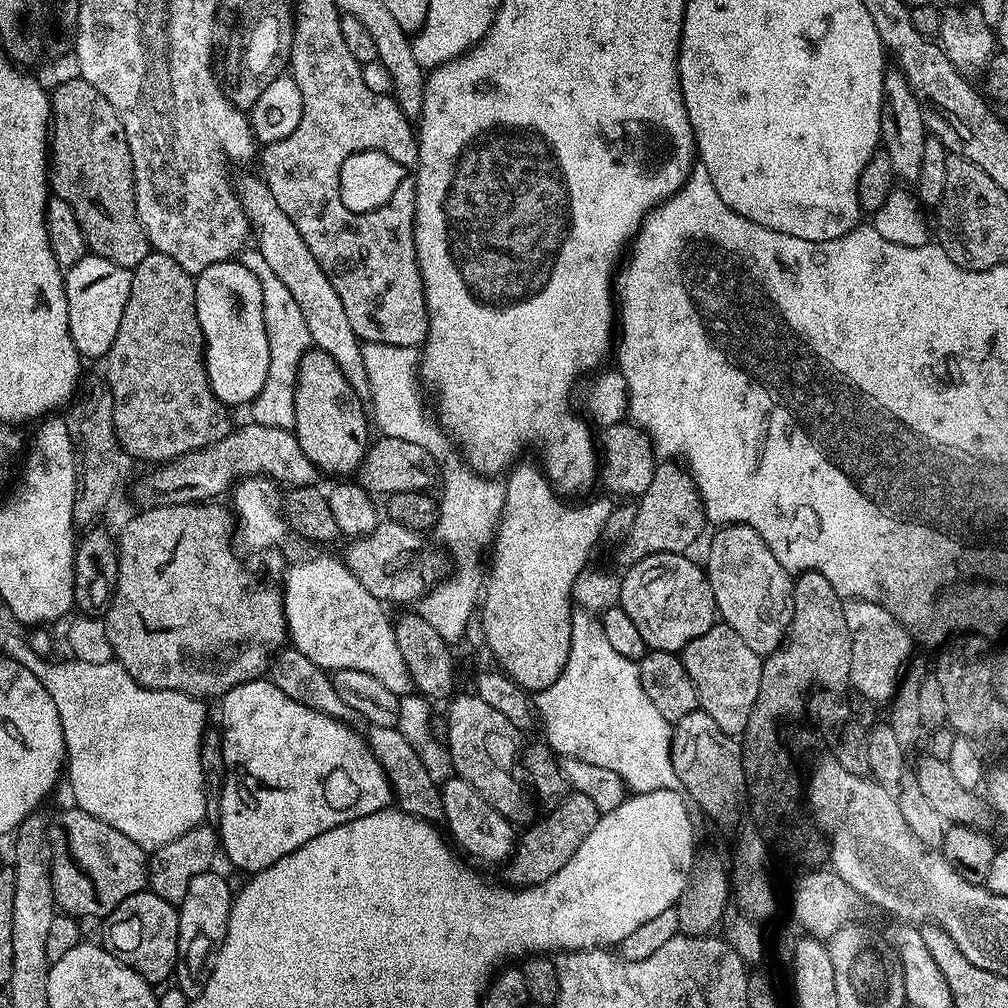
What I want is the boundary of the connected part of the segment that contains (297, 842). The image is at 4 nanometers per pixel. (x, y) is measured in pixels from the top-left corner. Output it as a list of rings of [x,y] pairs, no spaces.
[[[268,678],[247,680],[234,686],[229,692],[225,692],[223,696],[219,697],[218,704],[220,704],[218,729],[221,736],[222,758],[225,762],[218,835],[223,855],[228,855],[230,862],[228,864],[233,869],[240,869],[247,874],[266,870],[270,866],[274,866],[274,862],[278,862],[278,858],[286,858],[286,854],[290,854],[301,848],[306,842],[310,842],[310,838],[318,838],[318,834],[322,834],[334,826],[342,826],[354,818],[362,818],[366,814],[380,812],[393,803],[392,788],[388,785],[388,779],[382,766],[369,750],[367,739],[361,733],[359,736],[351,728],[351,723],[336,720],[332,716],[322,714],[319,710],[310,710],[310,706],[302,706],[302,702],[294,702],[294,698],[286,698],[286,694],[282,694],[282,690],[278,690],[278,686],[274,686],[271,679]]]

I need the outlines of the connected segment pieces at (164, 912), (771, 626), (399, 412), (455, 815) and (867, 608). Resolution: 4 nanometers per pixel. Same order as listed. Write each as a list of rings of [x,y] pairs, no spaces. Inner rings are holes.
[[[145,890],[130,894],[130,898],[123,900],[110,915],[103,917],[103,947],[107,948],[114,958],[118,958],[118,962],[130,966],[130,970],[134,970],[149,984],[163,985],[173,979],[176,971],[179,917],[177,905],[158,898],[156,892]]]
[[[731,522],[717,527],[715,531],[712,541],[708,544],[706,571],[719,619],[728,624],[730,630],[734,630],[734,634],[738,634],[738,638],[742,638],[742,642],[750,646],[750,650],[767,654],[774,647],[772,635],[776,632],[776,619],[779,618],[780,611],[782,616],[786,608],[786,597],[790,592],[789,569],[782,567],[780,560],[770,554],[770,546],[766,546],[764,537],[757,534],[756,529],[751,528],[749,524]]]
[[[382,342],[361,343],[362,366],[366,366],[368,379],[367,399],[370,401],[370,420],[380,436],[403,438],[422,446],[436,461],[446,463],[448,468],[456,468],[456,451],[453,441],[440,426],[439,419],[433,418],[424,409],[424,396],[420,393],[422,381],[418,371],[418,356],[406,346],[390,346]]]
[[[455,774],[439,785],[440,806],[442,809],[443,823],[448,823],[448,828],[452,831],[451,839],[461,844],[472,856],[477,856],[480,860],[502,860],[507,861],[513,853],[513,849],[518,840],[518,832],[512,828],[513,821],[508,820],[470,782],[466,782],[462,777]]]
[[[845,599],[844,617],[850,641],[848,675],[851,687],[870,701],[891,701],[902,674],[904,655],[908,652],[909,633],[887,610],[869,600]]]

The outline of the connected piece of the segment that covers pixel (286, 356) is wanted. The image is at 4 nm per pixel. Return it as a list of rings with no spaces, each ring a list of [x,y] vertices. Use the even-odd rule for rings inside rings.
[[[258,250],[241,251],[238,259],[258,278],[262,286],[262,318],[266,326],[266,334],[270,342],[270,366],[266,370],[266,382],[262,382],[262,390],[250,405],[251,423],[262,426],[278,426],[294,429],[294,390],[296,389],[296,367],[312,344],[310,334],[306,330],[306,321],[302,319],[302,310],[298,310],[298,302],[294,302],[282,278],[270,270],[266,258]]]

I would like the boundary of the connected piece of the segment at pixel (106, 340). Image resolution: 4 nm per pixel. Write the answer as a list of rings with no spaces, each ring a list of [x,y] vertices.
[[[86,254],[74,266],[64,272],[66,310],[70,338],[81,357],[107,356],[114,338],[118,338],[118,326],[122,324],[122,310],[126,310],[126,298],[130,298],[131,271],[101,256]]]

